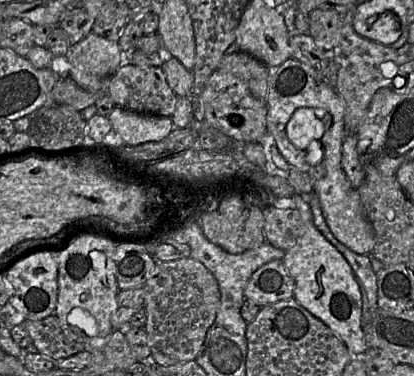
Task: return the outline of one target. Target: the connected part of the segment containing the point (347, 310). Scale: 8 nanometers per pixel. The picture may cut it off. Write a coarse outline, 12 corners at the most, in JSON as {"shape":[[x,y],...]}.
{"shape":[[308,195],[273,197],[303,234],[285,251],[294,298],[353,357],[368,350],[352,267],[315,226]]}

